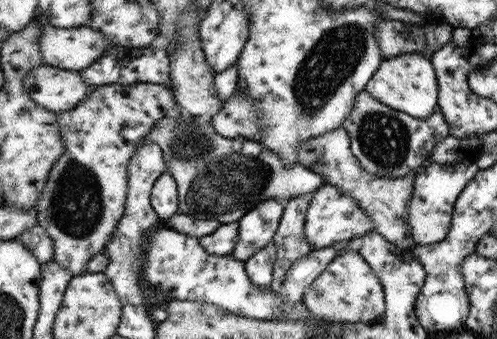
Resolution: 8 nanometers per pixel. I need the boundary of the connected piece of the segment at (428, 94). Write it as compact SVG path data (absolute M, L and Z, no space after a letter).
M408 53L384 59L364 90L389 108L415 118L425 119L438 108L438 80L426 54Z

